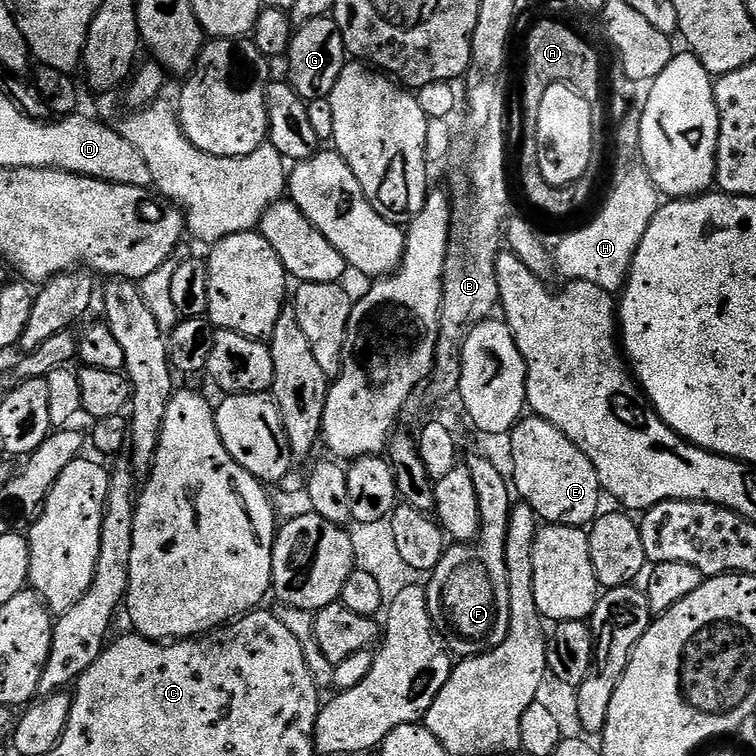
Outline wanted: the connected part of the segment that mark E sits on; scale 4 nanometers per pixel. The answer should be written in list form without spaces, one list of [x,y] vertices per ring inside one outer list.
[[[535,414],[521,419],[512,429],[510,439],[513,464],[510,480],[515,495],[529,504],[545,525],[568,524],[571,528],[591,525],[601,511],[602,489],[590,458],[562,430]]]

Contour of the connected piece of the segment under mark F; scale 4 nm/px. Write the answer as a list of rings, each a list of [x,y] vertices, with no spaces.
[[[472,456],[466,460],[480,507],[480,534],[474,542],[456,542],[445,551],[438,566],[430,573],[428,609],[445,644],[457,657],[479,656],[497,648],[510,626],[510,594],[506,582],[504,543],[508,519],[514,507],[514,492],[509,481],[492,460]]]

